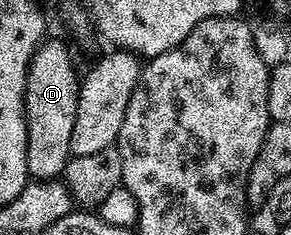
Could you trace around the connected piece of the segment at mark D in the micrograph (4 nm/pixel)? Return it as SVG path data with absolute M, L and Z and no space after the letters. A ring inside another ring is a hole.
M44 39L31 56L23 95L23 113L27 123L27 174L31 180L62 177L71 159L73 122L77 122L80 73L75 73L71 52L59 40Z

